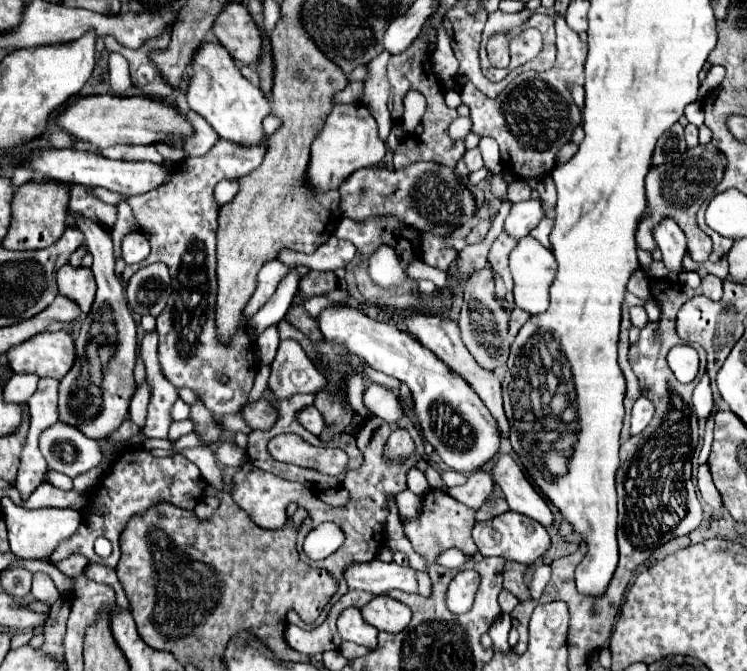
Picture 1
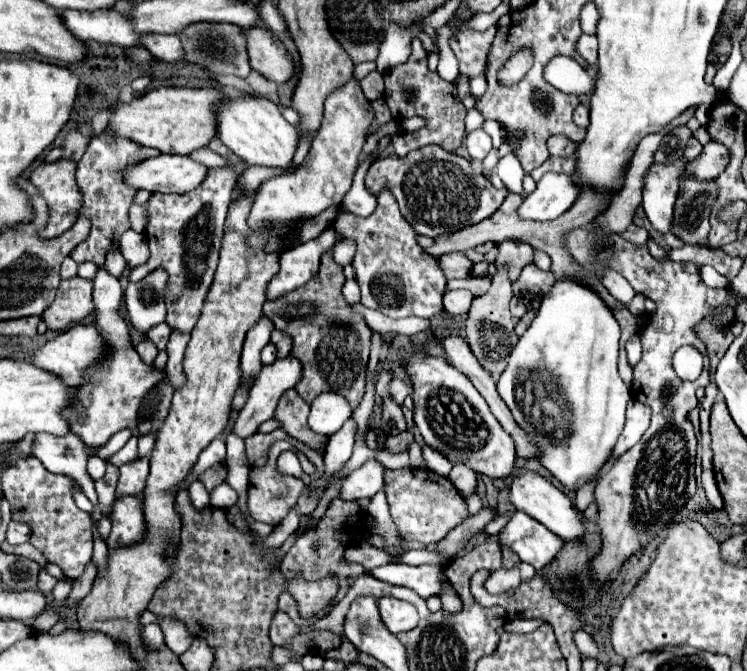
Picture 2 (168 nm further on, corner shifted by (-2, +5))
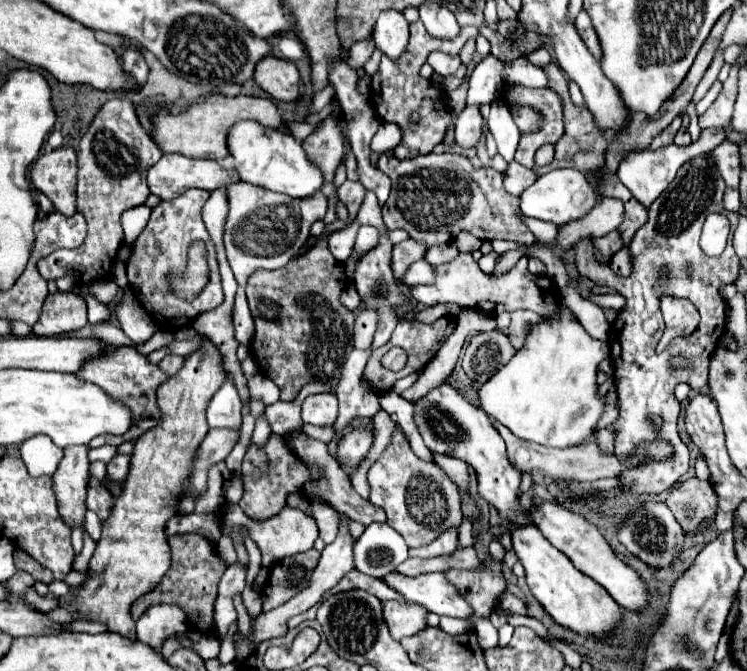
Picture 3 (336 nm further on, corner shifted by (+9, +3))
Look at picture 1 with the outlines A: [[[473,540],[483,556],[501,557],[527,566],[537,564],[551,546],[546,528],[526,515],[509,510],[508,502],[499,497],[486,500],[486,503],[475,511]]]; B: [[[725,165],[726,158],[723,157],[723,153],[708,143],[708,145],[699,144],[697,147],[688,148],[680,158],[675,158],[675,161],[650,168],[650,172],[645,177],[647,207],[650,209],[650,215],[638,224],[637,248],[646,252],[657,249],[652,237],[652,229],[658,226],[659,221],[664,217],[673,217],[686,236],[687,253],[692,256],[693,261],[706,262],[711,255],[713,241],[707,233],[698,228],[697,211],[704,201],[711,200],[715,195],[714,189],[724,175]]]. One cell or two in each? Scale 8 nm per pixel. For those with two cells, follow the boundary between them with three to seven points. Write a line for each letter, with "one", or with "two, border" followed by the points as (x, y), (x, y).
A: two, border (508, 511), (493, 516), (486, 521), (475, 522)
B: one

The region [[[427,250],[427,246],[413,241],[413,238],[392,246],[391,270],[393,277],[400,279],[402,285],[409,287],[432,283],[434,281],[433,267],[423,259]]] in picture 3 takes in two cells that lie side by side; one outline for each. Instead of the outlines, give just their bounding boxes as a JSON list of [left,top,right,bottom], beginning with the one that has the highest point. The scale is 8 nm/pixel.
[[391,238,427,279],[400,259,434,287]]

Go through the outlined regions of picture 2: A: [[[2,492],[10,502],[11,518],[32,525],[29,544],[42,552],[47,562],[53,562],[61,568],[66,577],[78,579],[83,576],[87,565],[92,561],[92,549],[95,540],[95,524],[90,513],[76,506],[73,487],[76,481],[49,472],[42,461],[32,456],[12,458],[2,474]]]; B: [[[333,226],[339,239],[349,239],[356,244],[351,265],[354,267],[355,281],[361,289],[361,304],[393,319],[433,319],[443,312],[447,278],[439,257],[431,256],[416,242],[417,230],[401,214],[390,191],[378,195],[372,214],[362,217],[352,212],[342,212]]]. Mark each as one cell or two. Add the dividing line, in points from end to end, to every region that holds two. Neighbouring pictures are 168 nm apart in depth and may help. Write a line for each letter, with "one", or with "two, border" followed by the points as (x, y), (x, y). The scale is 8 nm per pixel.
A: one
B: one

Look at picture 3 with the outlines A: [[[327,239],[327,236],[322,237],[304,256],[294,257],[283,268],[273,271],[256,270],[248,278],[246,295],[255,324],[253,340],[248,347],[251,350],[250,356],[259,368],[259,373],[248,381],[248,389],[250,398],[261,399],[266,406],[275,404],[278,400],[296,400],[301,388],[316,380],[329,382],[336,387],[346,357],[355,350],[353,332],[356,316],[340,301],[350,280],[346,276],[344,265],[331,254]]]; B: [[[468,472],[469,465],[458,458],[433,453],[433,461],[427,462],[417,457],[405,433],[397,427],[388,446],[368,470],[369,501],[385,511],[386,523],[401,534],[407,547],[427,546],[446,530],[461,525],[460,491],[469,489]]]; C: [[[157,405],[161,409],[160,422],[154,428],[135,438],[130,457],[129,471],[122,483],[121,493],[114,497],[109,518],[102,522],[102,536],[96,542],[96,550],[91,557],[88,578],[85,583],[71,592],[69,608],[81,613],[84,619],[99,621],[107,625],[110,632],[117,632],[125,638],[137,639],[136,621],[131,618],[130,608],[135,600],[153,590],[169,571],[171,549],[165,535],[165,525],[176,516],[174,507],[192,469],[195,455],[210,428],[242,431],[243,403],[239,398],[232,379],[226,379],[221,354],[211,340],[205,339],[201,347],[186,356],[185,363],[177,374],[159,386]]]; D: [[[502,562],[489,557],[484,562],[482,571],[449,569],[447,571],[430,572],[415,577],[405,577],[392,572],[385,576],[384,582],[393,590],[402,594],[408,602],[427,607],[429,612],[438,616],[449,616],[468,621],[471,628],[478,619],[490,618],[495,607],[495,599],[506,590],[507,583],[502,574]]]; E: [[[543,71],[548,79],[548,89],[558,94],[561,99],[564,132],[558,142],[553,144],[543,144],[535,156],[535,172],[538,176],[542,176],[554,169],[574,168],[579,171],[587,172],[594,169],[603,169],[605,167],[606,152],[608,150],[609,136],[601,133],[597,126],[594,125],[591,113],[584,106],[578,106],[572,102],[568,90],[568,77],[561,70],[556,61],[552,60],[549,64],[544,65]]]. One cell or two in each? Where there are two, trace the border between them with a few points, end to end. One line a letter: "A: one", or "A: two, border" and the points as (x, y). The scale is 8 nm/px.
A: two, border (259, 373), (262, 373), (273, 382), (279, 391), (280, 399)
B: two, border (433, 461), (446, 475), (460, 490)
C: two, border (225, 378), (213, 394), (205, 411), (206, 423), (210, 427)
D: two, border (445, 571), (444, 573), (447, 578), (472, 607), (473, 613), (468, 621)
E: two, border (554, 145), (551, 161), (545, 165), (535, 167)

